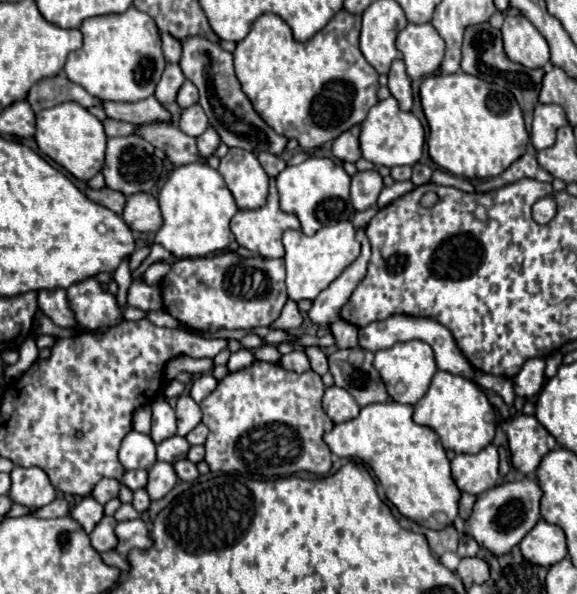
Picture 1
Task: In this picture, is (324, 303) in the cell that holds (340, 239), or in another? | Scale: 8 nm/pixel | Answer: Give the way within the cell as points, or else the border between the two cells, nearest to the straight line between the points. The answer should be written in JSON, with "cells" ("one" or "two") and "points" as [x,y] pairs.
{"cells":"two","points":[[313,300],[324,289],[327,289],[330,283],[335,281],[346,270],[346,267],[351,265],[360,255],[361,245],[355,238],[355,229]]}

